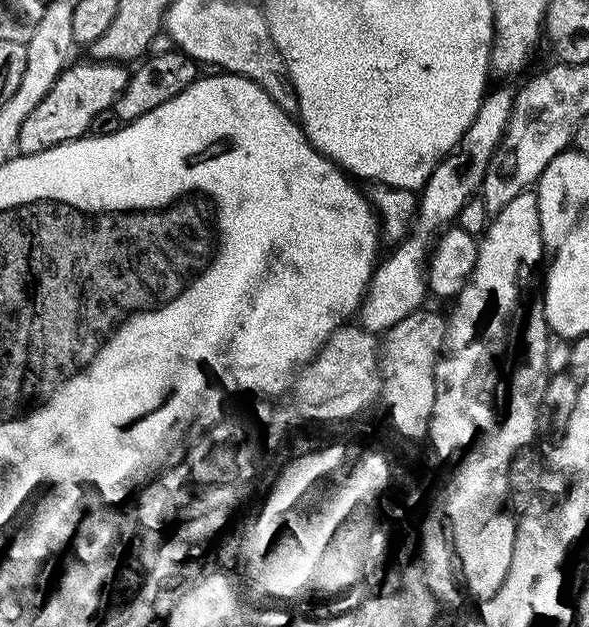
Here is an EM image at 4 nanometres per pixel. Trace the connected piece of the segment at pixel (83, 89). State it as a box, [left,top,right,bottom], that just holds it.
[17,61,128,155]

